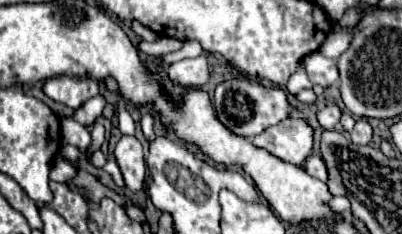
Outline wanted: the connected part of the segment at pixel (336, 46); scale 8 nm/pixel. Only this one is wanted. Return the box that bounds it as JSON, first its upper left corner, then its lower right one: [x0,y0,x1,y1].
[318,30,354,60]

